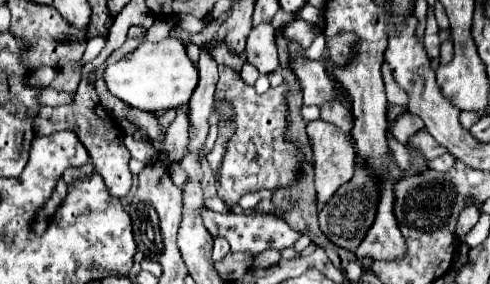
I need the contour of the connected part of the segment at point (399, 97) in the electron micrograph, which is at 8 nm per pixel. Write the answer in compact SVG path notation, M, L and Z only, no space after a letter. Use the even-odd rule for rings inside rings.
M384 63L382 65L382 75L384 75L384 85L386 85L386 91L388 91L388 101L394 103L394 105L400 105L400 107L408 107L408 95L396 85L388 65Z

